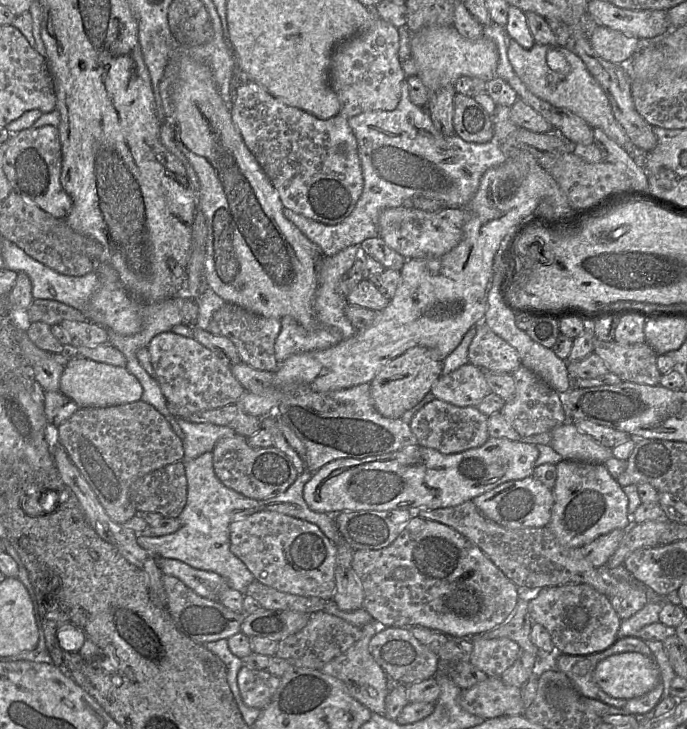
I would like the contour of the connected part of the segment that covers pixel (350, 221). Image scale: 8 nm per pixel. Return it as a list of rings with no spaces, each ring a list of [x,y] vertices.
[[[406,78],[401,95],[392,111],[360,113],[348,119],[357,140],[361,162],[363,190],[351,214],[336,225],[318,222],[301,227],[325,257],[335,255],[349,246],[379,237],[378,221],[383,210],[396,208],[412,197],[438,200],[447,208],[466,208],[474,197],[480,180],[490,168],[506,162],[507,157],[494,142],[466,142],[459,136],[445,136],[438,131],[426,108],[416,106],[409,97]]]

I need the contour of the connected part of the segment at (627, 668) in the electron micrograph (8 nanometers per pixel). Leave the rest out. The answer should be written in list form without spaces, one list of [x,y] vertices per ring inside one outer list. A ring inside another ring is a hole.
[[[623,652],[599,662],[594,679],[611,697],[632,699],[651,691],[660,681],[660,671],[653,658],[637,652]]]

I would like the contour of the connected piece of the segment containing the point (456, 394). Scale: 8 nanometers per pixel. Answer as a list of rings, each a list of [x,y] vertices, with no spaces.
[[[465,364],[447,375],[441,375],[430,393],[435,399],[457,407],[476,407],[491,390],[484,371]]]

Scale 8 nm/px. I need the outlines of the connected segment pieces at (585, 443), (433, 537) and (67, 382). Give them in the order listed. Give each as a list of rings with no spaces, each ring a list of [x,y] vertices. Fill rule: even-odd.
[[[566,422],[551,431],[550,446],[564,460],[604,464],[613,457],[612,448],[601,445],[591,436],[581,432],[573,423]]]
[[[416,514],[401,528],[398,537],[389,546],[354,551],[352,568],[362,583],[363,607],[375,621],[386,627],[423,626],[448,637],[472,638],[505,622],[519,599],[520,588],[476,544],[455,529]],[[400,568],[408,571],[405,578],[396,577],[395,573]]]
[[[73,356],[65,365],[59,391],[80,408],[110,407],[139,401],[143,394],[143,387],[125,367]]]

